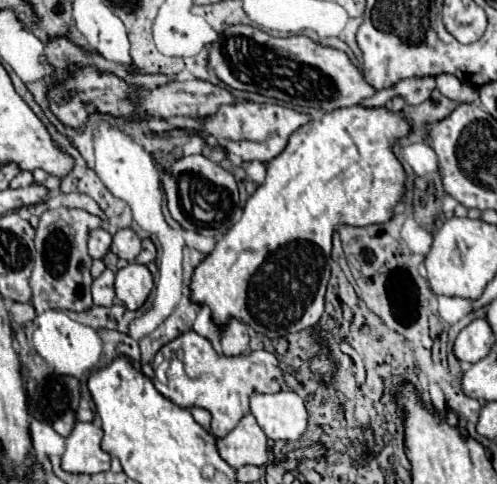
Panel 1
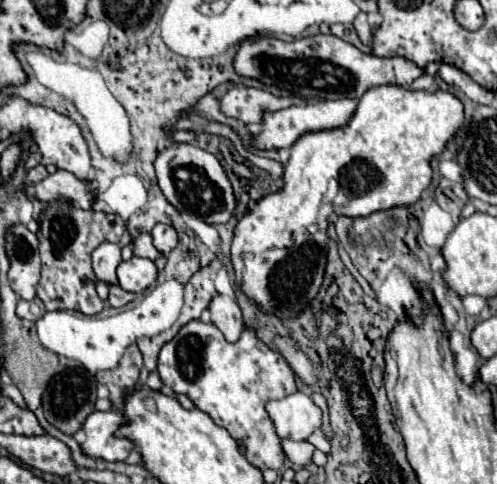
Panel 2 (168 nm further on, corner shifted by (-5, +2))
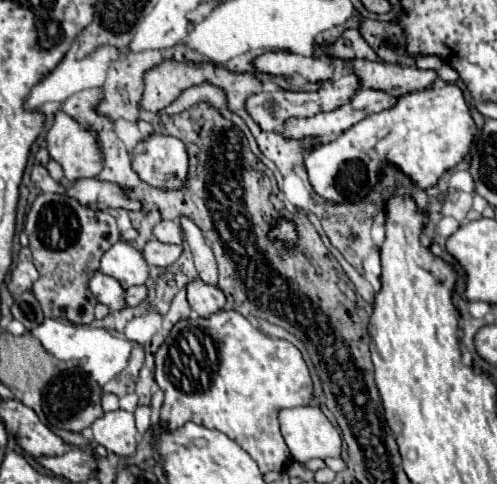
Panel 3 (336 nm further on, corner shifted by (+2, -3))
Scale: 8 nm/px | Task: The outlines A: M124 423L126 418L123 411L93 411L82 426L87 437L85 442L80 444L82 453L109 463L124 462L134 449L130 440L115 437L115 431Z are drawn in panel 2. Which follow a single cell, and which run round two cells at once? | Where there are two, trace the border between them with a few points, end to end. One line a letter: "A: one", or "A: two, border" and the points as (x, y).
A: one

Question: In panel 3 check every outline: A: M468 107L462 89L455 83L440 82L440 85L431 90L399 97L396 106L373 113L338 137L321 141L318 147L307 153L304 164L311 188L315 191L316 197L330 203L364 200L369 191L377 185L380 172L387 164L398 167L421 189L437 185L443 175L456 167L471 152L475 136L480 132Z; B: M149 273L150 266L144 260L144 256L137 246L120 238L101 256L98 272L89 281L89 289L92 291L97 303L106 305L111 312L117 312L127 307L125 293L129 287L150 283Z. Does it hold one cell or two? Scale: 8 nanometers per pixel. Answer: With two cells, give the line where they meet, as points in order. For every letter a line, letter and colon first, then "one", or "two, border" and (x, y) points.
A: one
B: two, border (98, 271), (111, 276), (125, 290)

